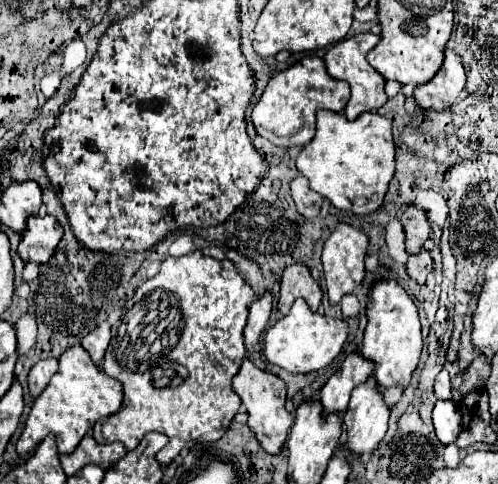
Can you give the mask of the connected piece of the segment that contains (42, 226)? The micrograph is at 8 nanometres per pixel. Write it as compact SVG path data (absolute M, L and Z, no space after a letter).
M33 215L27 219L23 241L19 243L19 255L25 263L45 263L53 255L57 243L63 237L63 227L53 215Z

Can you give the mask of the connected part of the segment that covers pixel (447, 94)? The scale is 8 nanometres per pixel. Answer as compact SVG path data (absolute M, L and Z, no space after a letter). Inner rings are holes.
M445 49L445 61L439 73L429 83L415 87L413 99L417 107L423 111L445 111L457 101L463 87L465 87L465 73L461 57L455 51Z

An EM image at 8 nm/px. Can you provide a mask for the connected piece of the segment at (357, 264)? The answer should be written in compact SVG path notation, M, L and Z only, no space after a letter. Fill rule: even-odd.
M339 223L335 227L335 231L329 235L329 239L325 241L323 247L323 271L325 271L325 281L327 281L327 295L329 295L329 303L337 305L341 301L343 295L353 293L353 289L363 281L365 277L365 257L369 251L369 237L345 223Z

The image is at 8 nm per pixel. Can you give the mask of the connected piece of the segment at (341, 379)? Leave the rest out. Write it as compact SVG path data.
M351 353L341 369L329 377L329 381L319 391L319 401L323 405L323 419L327 419L331 413L343 413L349 403L349 395L355 387L361 383L367 383L367 379L373 373L373 363L363 359L359 353Z

